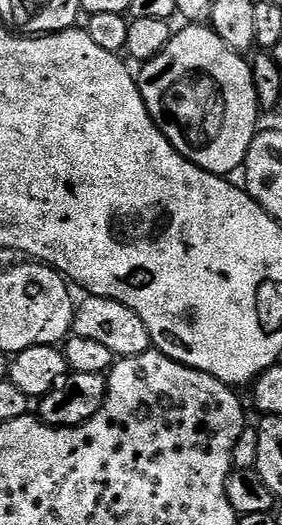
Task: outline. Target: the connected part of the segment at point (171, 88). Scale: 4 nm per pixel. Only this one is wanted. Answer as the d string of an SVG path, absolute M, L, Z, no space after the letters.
M185 26L185 29L174 31L169 44L159 53L159 55L144 65L145 68L136 77L137 88L141 91L143 102L147 106L147 110L151 114L151 118L155 122L155 126L159 126L159 130L171 142L171 146L175 146L175 150L183 158L187 158L195 166L199 166L204 172L210 172L216 176L226 178L232 177L233 171L240 169L247 158L247 150L251 146L251 142L257 136L259 125L257 125L257 116L259 117L259 109L257 107L257 95L255 94L255 82L251 82L251 70L249 69L250 61L246 59L242 53L231 50L231 46L227 46L227 42L223 42L223 38L219 38L219 34L213 32L209 26Z

